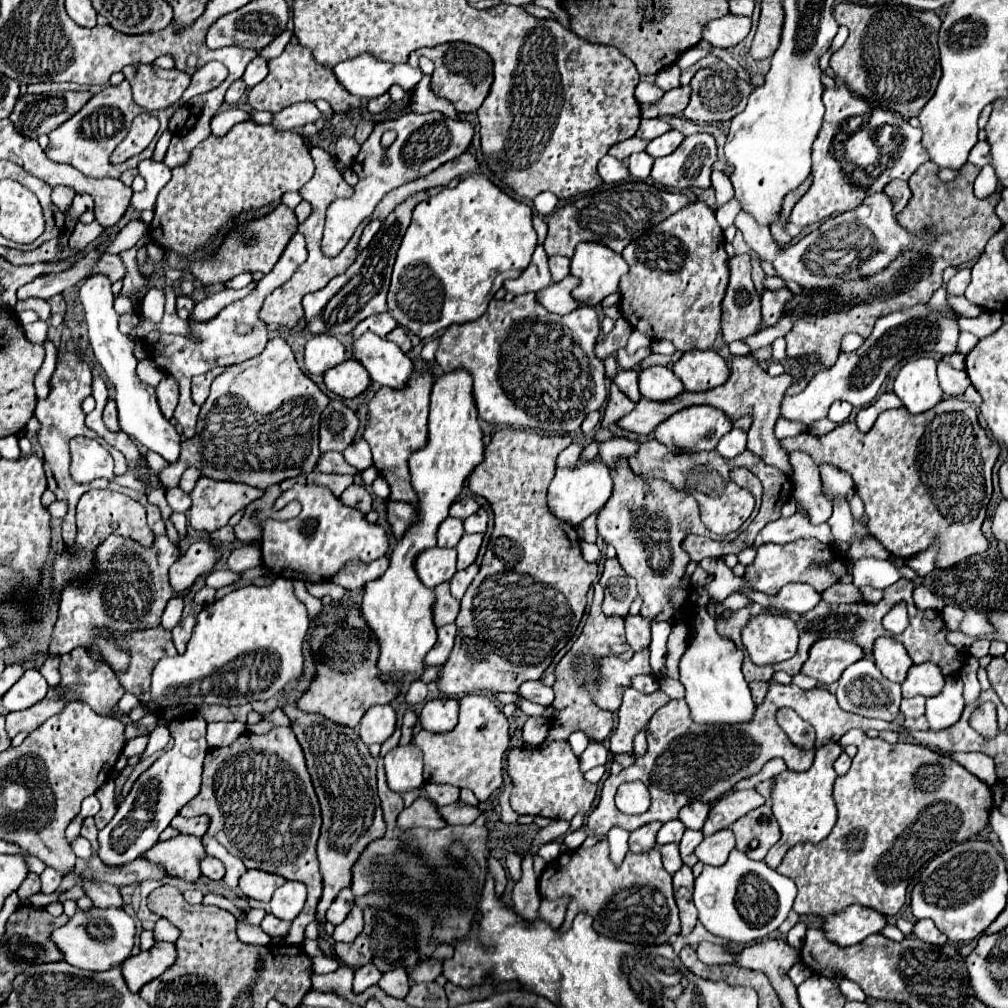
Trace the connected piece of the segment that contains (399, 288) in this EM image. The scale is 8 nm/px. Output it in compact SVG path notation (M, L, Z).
M481 173L463 179L455 189L443 187L437 195L427 197L425 201L421 201L421 203L413 209L411 225L409 225L409 229L407 229L403 241L401 241L401 247L399 247L399 251L397 251L397 259L395 259L395 267L393 267L393 277L391 277L391 287L389 287L389 293L387 293L387 311L389 311L389 315L393 315L393 319L395 319L401 327L409 329L409 331L411 331L413 335L417 335L419 339L431 339L433 335L445 331L445 329L447 329L449 325L453 325L453 323L467 323L467 321L479 319L479 317L485 313L487 303L493 299L495 291L503 287L503 281L507 281L507 279L511 279L511 277L519 277L519 275L525 271L525 267L529 265L529 261L531 261L531 255L533 255L533 251L535 251L535 247L537 247L537 233L535 233L535 229L533 229L533 225L531 225L531 215L533 215L533 211L531 211L529 205L519 203L519 201L507 197L507 195L501 193L489 179L485 179Z

